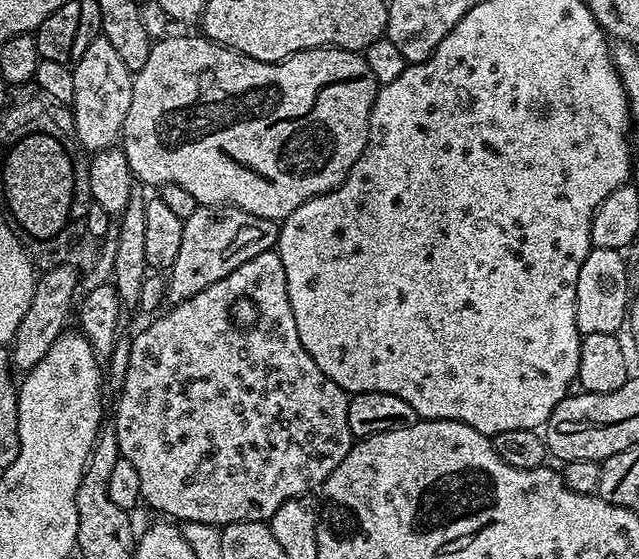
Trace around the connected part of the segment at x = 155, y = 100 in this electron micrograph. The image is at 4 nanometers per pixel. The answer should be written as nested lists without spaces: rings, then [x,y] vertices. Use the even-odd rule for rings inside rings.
[[[168,34],[162,40],[152,43],[145,66],[141,66],[141,70],[134,73],[132,101],[123,126],[121,147],[127,155],[131,175],[140,185],[176,184],[181,186],[181,190],[193,194],[196,205],[230,206],[245,210],[249,214],[257,214],[261,218],[281,222],[286,216],[293,214],[297,206],[309,202],[314,196],[335,191],[339,183],[349,174],[353,162],[361,158],[369,138],[369,118],[376,91],[373,70],[369,70],[362,55],[357,52],[346,52],[344,48],[310,48],[293,54],[287,60],[279,61],[278,64],[270,64],[254,60],[240,52],[234,52],[231,48],[221,46],[202,34],[196,34],[196,36]]]

